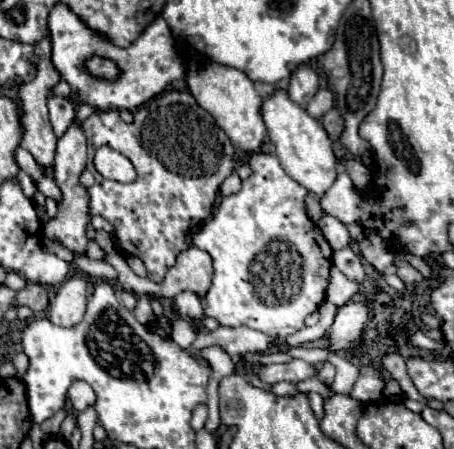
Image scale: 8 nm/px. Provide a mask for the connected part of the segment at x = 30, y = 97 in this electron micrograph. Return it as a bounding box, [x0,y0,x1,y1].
[19,38,61,168]

